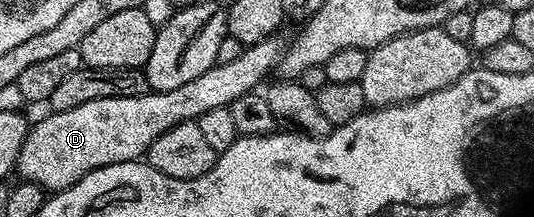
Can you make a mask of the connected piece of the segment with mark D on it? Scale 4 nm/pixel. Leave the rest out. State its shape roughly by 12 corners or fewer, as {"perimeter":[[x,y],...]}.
{"perimeter":[[272,36],[173,92],[109,96],[27,131],[18,177],[58,192],[258,91]]}

